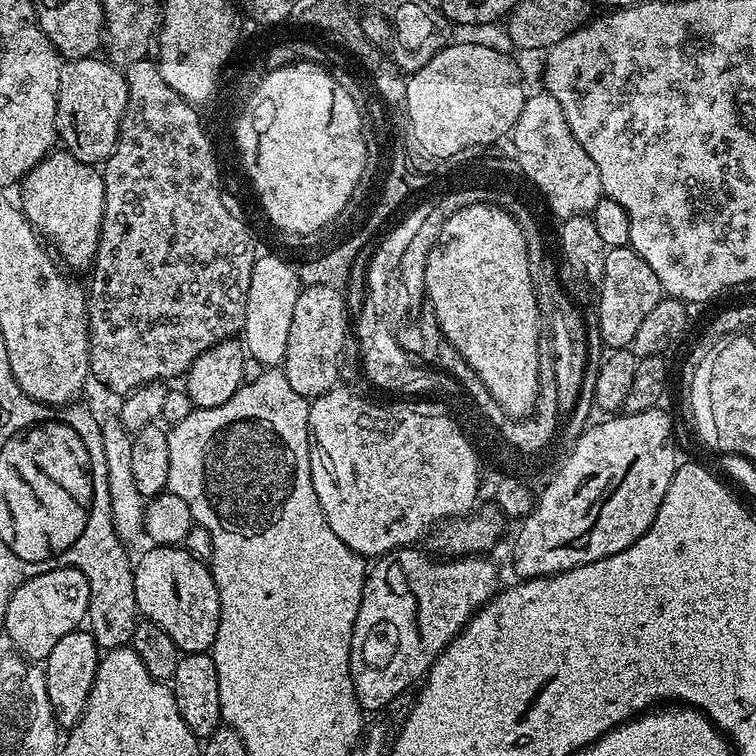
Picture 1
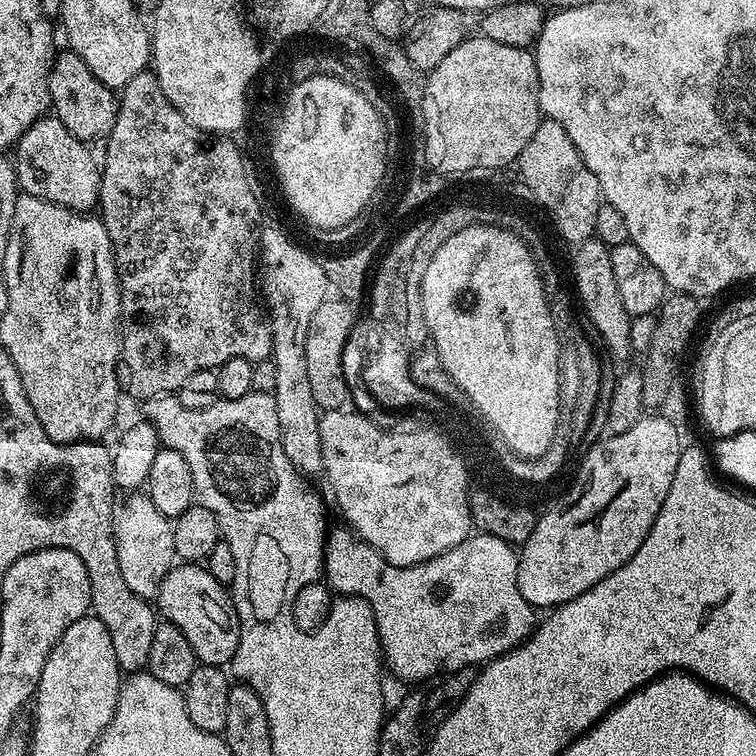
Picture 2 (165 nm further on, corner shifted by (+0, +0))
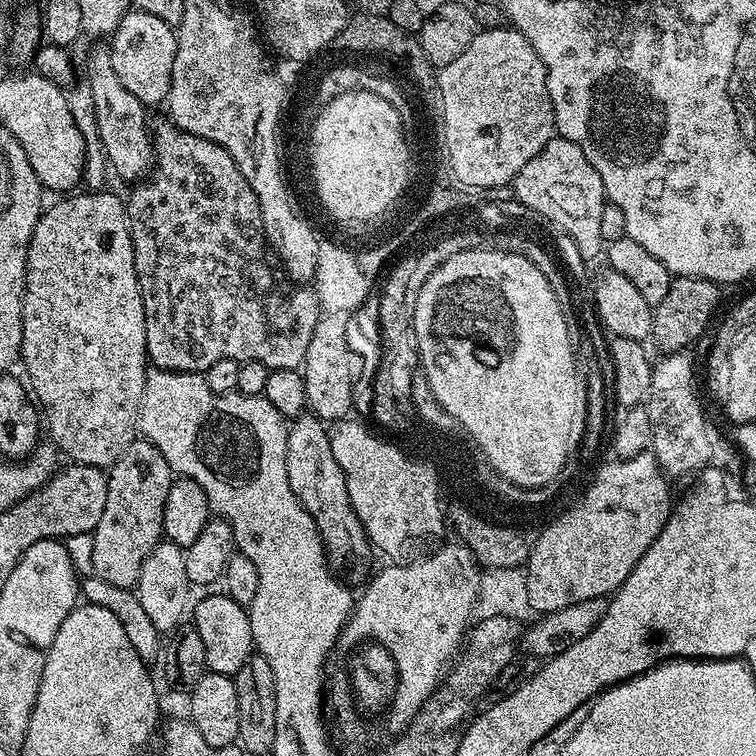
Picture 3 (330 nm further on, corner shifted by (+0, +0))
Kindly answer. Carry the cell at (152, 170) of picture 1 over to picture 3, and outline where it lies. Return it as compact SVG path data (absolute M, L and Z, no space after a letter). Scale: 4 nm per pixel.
M163 119L157 124L155 121L150 128L154 167L133 187L137 188L129 196L126 196L128 225L132 231L132 245L134 246L134 266L138 274L138 286L142 294L142 306L146 318L146 350L151 367L166 372L204 374L216 362L221 362L223 359L234 359L239 362L245 360L262 362L269 370L273 368L299 369L306 358L306 350L310 347L310 344L306 344L306 340L298 340L294 336L288 336L288 340L286 340L282 336L262 334L262 312L260 312L260 304L254 302L254 290L252 290L248 276L250 276L252 266L258 264L258 260L266 255L266 241L262 226L262 210L254 190L250 190L250 182L246 182L242 170L238 170L234 158L227 154L225 148L206 138L198 138L198 134L190 134L186 130L182 130L178 125L172 123L171 119Z

